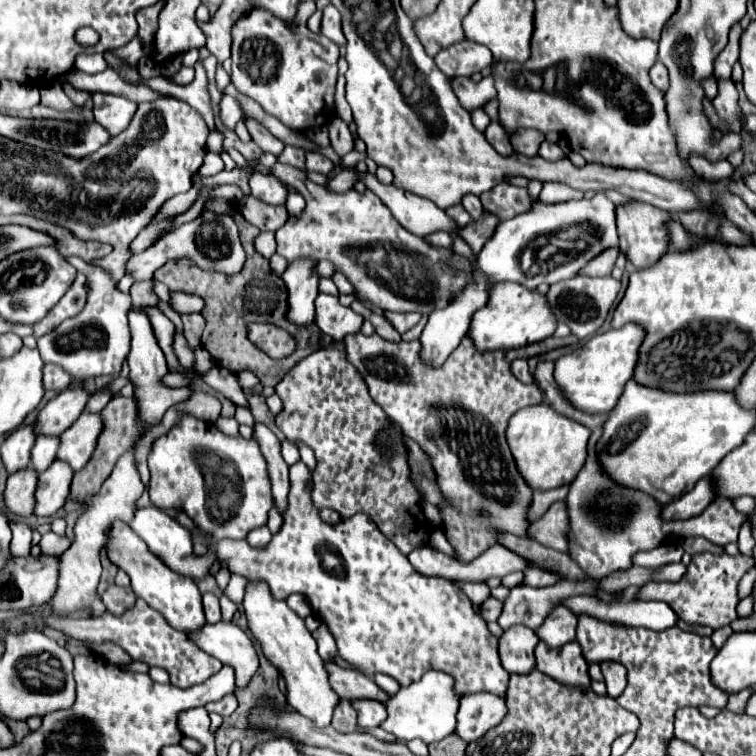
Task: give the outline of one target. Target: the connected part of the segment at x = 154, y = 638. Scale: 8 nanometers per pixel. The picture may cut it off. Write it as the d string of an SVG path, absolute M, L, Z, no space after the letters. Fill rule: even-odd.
M137 599L135 607L127 609L121 615L113 615L113 613L105 611L103 615L91 615L87 619L71 619L71 617L55 617L55 615L45 617L45 619L59 621L57 631L63 631L63 625L65 625L63 621L77 621L77 623L69 623L69 629L63 633L69 637L87 641L87 643L115 643L121 649L125 649L125 653L131 659L143 661L149 667L167 669L171 675L171 683L181 689L207 681L211 675L215 675L223 667L223 663L219 663L219 659L201 651L187 635L169 627L167 621L163 619L163 615L159 615L159 611L151 609L143 599ZM71 625L77 625L77 627L71 627Z

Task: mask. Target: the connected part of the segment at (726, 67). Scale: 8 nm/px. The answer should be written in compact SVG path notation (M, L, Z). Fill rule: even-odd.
M735 23L729 31L729 43L725 45L725 49L719 53L719 57L715 59L715 77L721 79L731 79L731 69L739 59L739 37L741 37L741 25Z

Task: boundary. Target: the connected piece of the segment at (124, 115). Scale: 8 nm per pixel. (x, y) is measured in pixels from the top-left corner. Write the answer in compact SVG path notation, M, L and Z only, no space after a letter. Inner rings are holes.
M93 93L93 103L97 123L101 123L113 137L127 129L137 111L137 103L113 93Z

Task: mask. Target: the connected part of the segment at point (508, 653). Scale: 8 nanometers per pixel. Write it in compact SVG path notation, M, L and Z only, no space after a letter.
M515 625L503 631L499 637L499 655L501 663L509 673L529 673L535 669L533 649L539 643L539 637L533 629Z

